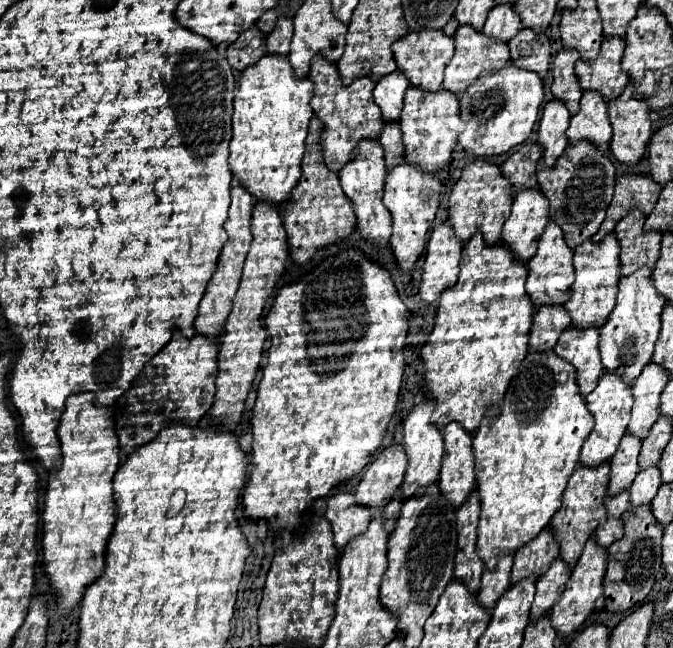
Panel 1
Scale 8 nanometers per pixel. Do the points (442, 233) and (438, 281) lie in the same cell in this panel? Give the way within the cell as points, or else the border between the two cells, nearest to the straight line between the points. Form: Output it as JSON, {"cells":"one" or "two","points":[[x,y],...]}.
{"cells":"one","points":[[455,254],[441,281]]}

